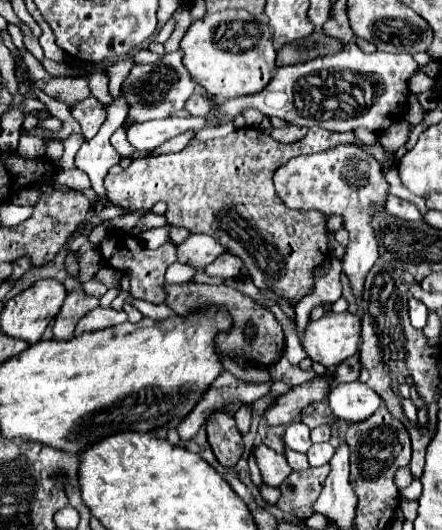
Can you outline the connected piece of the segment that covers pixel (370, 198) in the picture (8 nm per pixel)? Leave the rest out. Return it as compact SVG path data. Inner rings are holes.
M343 143L315 155L301 155L287 161L275 171L273 183L277 197L289 209L315 209L323 217L339 215L343 219L343 227L349 231L349 245L341 265L351 279L355 297L361 299L365 275L379 257L371 223L385 209L389 195L389 183L381 171L381 163L373 155L365 153L359 145Z

